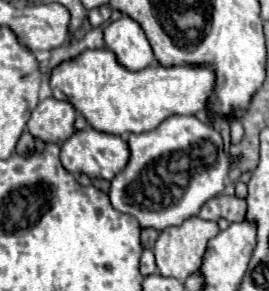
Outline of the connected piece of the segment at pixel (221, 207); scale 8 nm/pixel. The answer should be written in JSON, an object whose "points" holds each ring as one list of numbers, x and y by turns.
{"points":[[216,196,202,206,198,216,202,220,226,218,228,222,242,222,246,216,246,200,236,196]]}

